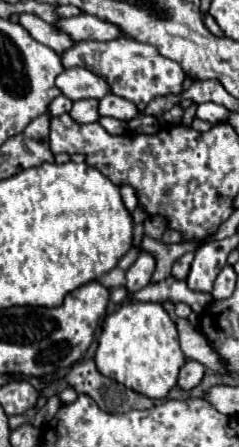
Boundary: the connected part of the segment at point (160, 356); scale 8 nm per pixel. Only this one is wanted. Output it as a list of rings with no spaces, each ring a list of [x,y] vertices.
[[[131,302],[117,312],[107,314],[95,352],[95,364],[103,376],[117,380],[147,398],[167,398],[169,390],[177,386],[177,376],[185,362],[175,322],[161,304]]]

